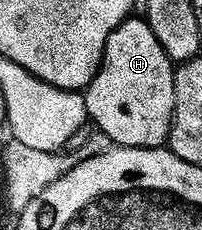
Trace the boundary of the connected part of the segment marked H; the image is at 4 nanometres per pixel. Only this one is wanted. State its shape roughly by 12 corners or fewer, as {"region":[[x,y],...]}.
{"region":[[144,18],[110,34],[88,118],[120,147],[162,148],[175,64]]}

